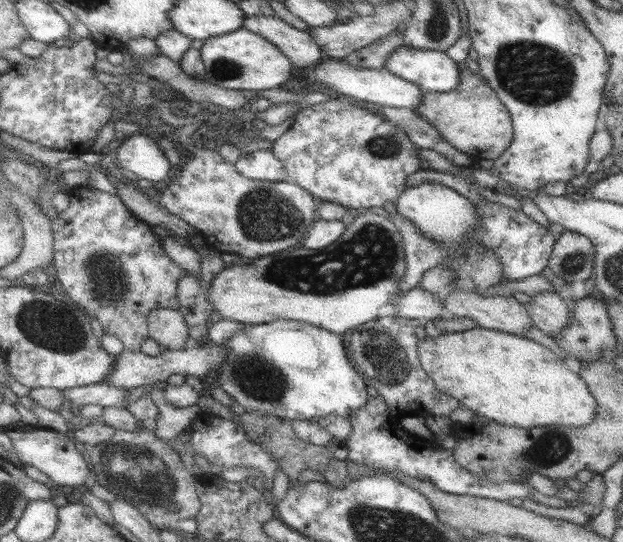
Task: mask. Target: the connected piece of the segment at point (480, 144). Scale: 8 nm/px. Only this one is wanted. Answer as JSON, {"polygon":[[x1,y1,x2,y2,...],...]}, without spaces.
{"polygon":[[465,62,460,63,460,72,458,87,447,92,425,91,423,102,416,110,456,149,468,155,479,155,488,164,500,157,513,140,512,118,484,78,474,74]]}

